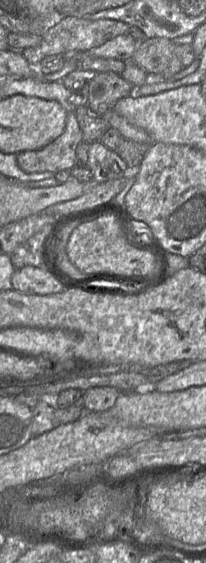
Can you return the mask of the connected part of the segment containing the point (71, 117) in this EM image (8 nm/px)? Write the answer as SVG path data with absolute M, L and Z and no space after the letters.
M69 112L64 132L39 150L18 153L18 166L30 173L45 171L57 173L61 170L71 170L77 164L76 150L82 141L83 133L76 114Z

